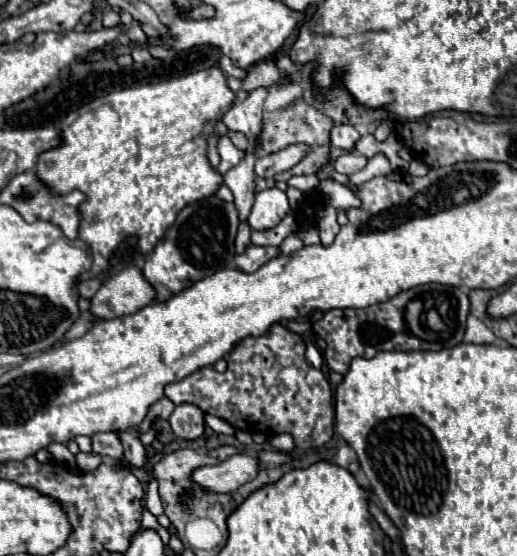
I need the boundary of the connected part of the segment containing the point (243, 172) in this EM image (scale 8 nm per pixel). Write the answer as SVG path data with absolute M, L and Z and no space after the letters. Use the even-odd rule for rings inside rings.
M246 153L246 157L242 159L242 163L234 169L230 169L224 177L224 183L230 187L230 191L234 193L234 203L238 207L240 213L240 221L246 221L246 217L250 215L252 203L254 203L254 161L256 157Z

